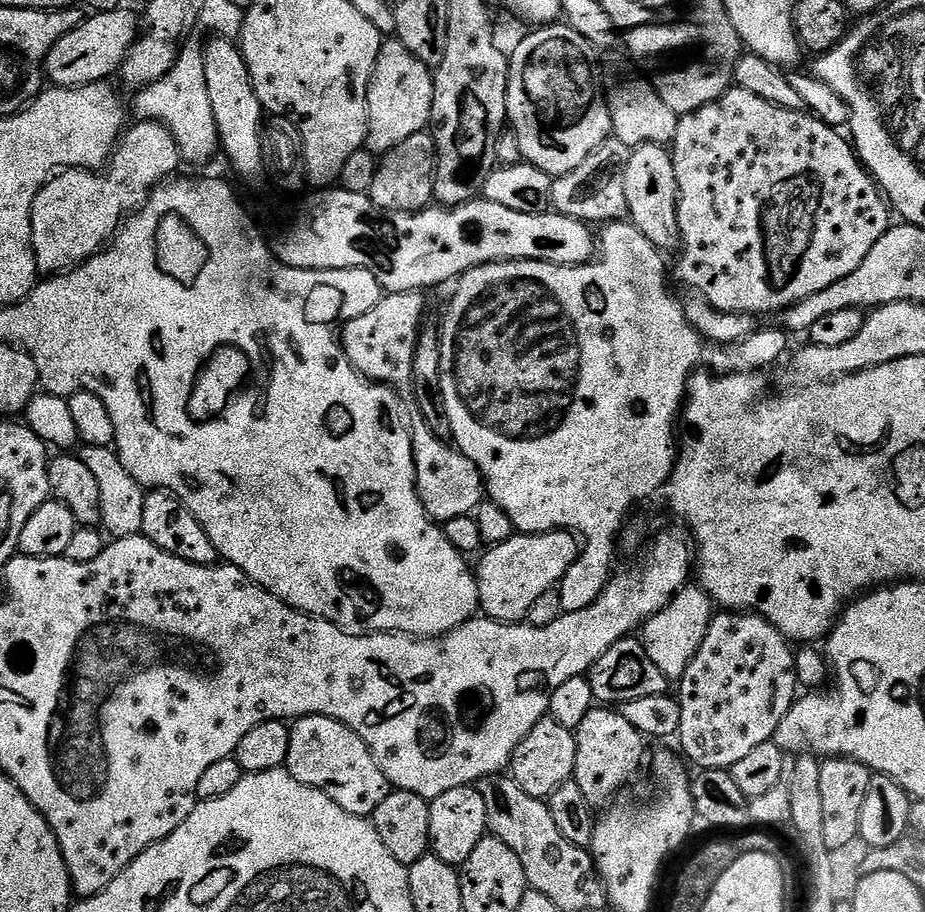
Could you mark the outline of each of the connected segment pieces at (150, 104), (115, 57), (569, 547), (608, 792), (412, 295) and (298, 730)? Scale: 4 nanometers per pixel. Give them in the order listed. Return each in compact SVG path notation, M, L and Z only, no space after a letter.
M196 38L189 39L180 49L180 56L174 62L169 72L155 80L153 84L147 84L145 88L135 93L136 112L141 121L155 120L158 124L164 124L172 131L176 145L180 147L180 155L185 161L208 160L215 152L221 151L220 135L214 122L214 110L210 106L210 90L206 86L206 66L204 65L204 49Z
M121 6L109 12L96 12L92 17L81 19L80 24L60 39L50 50L50 54L44 59L44 71L47 79L57 88L77 88L80 84L98 84L107 81L108 76L115 77L124 65L124 59L128 57L132 43L142 31L141 21L136 20L132 12L127 12L127 7Z
M557 530L514 534L506 542L491 545L479 557L480 565L474 568L480 595L479 611L487 619L501 620L503 624L523 621L530 606L534 606L542 594L553 591L567 577L564 576L567 572L569 575L573 571L582 551L575 539L571 531Z
M594 706L575 733L578 746L578 758L574 758L575 782L582 794L586 794L586 802L594 806L607 805L619 788L626 787L635 778L644 760L646 737L630 726L619 710L608 706Z
M389 292L366 314L347 321L342 328L344 356L373 382L383 382L396 389L401 397L413 395L412 363L424 320L424 296L419 292Z
M301 716L291 725L291 730L290 754L286 765L288 773L298 778L298 782L322 790L330 799L338 802L342 810L355 816L371 817L372 812L378 810L380 803L388 796L390 785L366 742L362 742L362 738L358 738L352 728L347 728L342 722L329 716Z

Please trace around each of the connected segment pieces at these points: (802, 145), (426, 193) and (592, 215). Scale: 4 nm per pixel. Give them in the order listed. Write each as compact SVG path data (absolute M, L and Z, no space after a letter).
M731 87L727 92L722 93L714 102L710 102L706 106L702 106L693 112L683 113L678 119L678 130L674 134L670 151L672 153L672 161L674 162L674 178L678 182L678 190L676 191L676 209L678 210L678 230L680 231L680 247L678 255L680 261L676 264L676 276L688 288L693 288L693 293L699 294L703 299L708 301L710 306L714 306L723 312L747 312L749 314L761 314L767 308L773 308L776 314L783 313L784 309L795 304L797 300L808 298L810 294L818 294L818 290L826 290L826 286L834 286L834 282L838 282L838 278L846 278L846 274L854 274L854 270L858 270L858 266L862 266L862 258L866 258L866 254L870 254L870 250L874 250L874 242L878 242L878 238L882 238L882 234L886 234L890 227L888 221L888 212L890 213L890 205L882 195L873 175L860 163L860 158L856 154L855 147L847 139L840 137L841 133L837 129L832 128L826 122L819 120L813 113L807 110L795 112L794 110L786 110L782 106L774 106L774 102L766 102L766 98L758 98L754 94L750 94L750 90L742 90L738 87Z
M425 130L418 134L410 134L406 142L394 146L394 150L383 153L382 159L377 163L374 182L370 189L372 200L380 208L391 208L393 212L419 212L433 203L434 182L436 181L436 143L431 131Z
M610 138L582 162L582 166L574 166L570 174L562 174L552 181L552 208L575 220L582 220L592 226L603 226L609 222L620 222L627 217L626 206L626 162L630 162L632 149L621 140Z

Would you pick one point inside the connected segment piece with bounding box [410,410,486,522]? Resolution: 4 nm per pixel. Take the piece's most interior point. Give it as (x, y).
(450, 486)

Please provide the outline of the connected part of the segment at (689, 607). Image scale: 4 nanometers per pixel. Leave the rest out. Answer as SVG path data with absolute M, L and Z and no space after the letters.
M685 586L672 597L669 604L658 610L658 614L643 624L642 643L646 654L650 654L654 666L666 674L668 681L679 682L682 674L686 674L686 666L694 662L694 654L698 654L702 646L702 638L706 638L706 630L710 630L713 615L712 597L699 586Z

